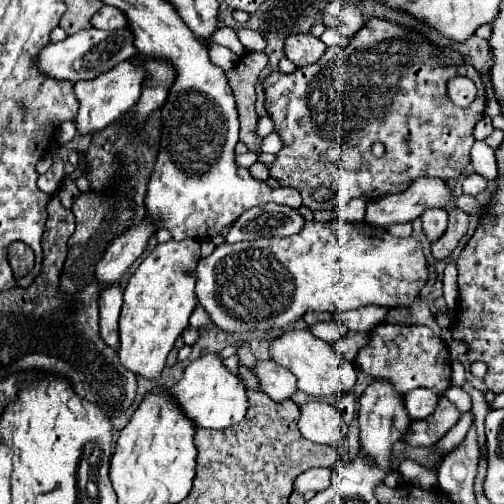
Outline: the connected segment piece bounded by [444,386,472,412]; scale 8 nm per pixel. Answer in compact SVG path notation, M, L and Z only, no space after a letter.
M452 386L444 396L446 396L448 400L452 400L460 412L468 412L470 406L472 406L472 404L470 404L470 396L468 396L468 392L464 392L464 390L458 388L458 386Z

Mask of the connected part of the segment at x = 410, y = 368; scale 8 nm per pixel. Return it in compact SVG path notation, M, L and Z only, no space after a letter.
M380 324L370 332L370 342L360 350L356 364L372 378L388 378L400 394L414 388L430 388L436 394L444 394L450 388L450 352L426 326L402 326L402 324Z

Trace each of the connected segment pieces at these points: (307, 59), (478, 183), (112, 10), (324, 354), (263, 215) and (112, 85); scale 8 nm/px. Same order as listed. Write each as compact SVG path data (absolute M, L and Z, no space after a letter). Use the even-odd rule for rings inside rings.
M294 34L286 40L284 50L296 66L310 66L322 58L326 46L312 34Z
M472 172L470 176L464 178L464 182L462 182L462 192L464 192L464 194L472 194L472 196L476 196L476 194L480 194L482 190L486 190L488 184L490 184L490 180L486 180L484 176Z
M104 4L98 14L94 14L92 18L92 26L94 28L100 28L100 30L118 30L122 26L128 24L128 18L124 18L126 14L116 8L116 6L110 6L110 4Z
M290 330L282 334L270 344L270 352L274 362L288 368L298 378L298 390L306 394L326 398L326 396L336 396L342 390L350 392L356 386L356 378L358 378L356 366L352 362L346 362L334 350L332 344L316 338L310 330Z
M262 204L246 210L226 234L226 242L242 242L256 238L286 238L298 234L306 226L306 218L298 208L280 204Z
M124 60L94 80L76 82L74 90L76 90L76 98L80 100L80 110L78 110L78 116L74 122L76 122L78 132L80 134L92 134L96 130L102 130L110 122L118 120L122 114L126 114L132 106L136 106L136 102L140 100L140 94L142 94L144 80L146 80L144 74L146 74L144 64Z

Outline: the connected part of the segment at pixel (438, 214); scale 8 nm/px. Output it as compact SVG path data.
M428 208L420 218L422 218L422 226L430 242L434 242L436 238L444 234L446 224L448 224L448 212L444 208Z

